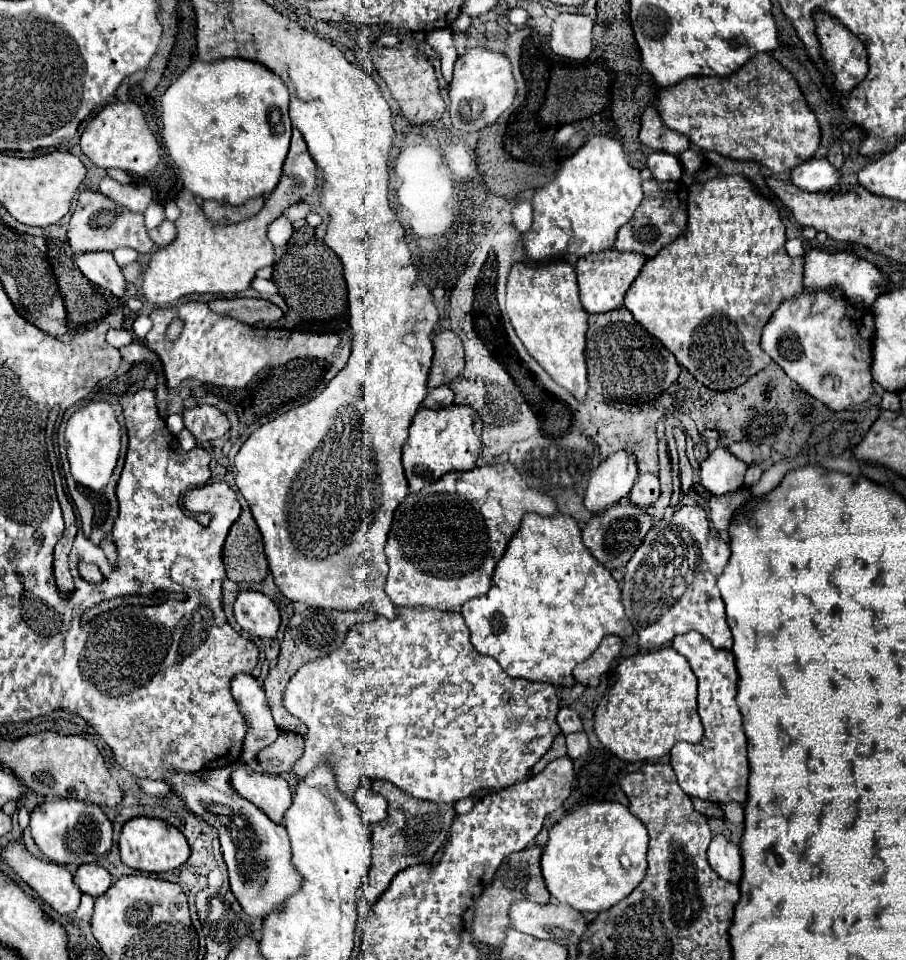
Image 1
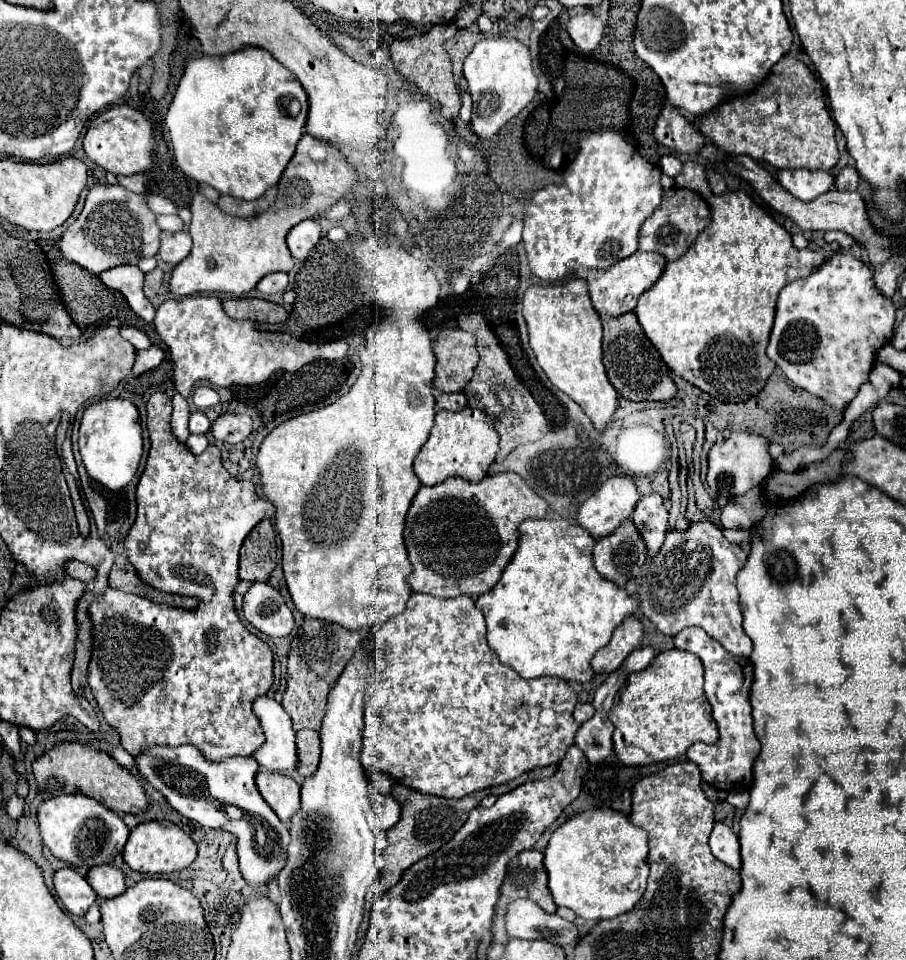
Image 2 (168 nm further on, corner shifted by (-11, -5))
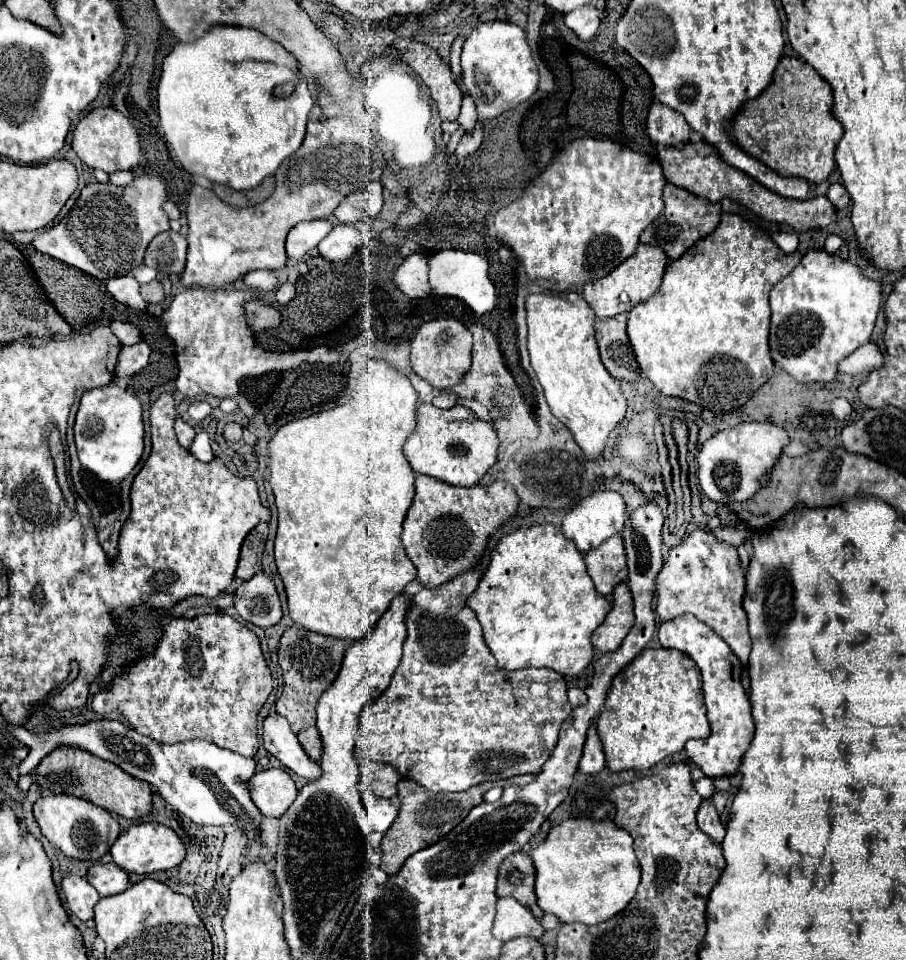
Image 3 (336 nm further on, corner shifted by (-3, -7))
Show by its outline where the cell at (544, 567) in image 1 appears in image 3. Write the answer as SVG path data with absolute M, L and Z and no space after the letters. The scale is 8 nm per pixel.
M539 523L503 535L493 545L487 569L475 593L467 599L467 605L475 611L485 633L485 643L501 669L551 667L567 677L577 677L593 661L595 649L591 645L591 633L603 623L611 609L611 603L591 585L581 553L551 523Z

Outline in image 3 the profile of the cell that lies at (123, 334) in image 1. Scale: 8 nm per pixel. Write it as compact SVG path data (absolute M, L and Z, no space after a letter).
M113 321L111 323L111 331L115 333L115 337L121 341L121 345L135 345L141 341L141 333L137 327L133 327L131 323L123 323L123 321Z

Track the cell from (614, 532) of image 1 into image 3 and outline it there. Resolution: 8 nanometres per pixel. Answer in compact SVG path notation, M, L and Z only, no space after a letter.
M621 535L609 537L603 541L603 545L599 545L599 549L591 549L591 553L585 555L585 565L595 583L595 589L603 597L609 597L613 587L627 579L625 547Z

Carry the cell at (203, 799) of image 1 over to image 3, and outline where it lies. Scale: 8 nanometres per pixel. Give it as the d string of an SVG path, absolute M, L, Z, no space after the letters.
M93 719L83 725L63 725L41 733L31 733L25 727L11 727L11 733L29 747L29 755L19 765L21 775L31 773L39 761L57 747L79 747L147 781L169 805L199 825L239 825L251 839L259 835L261 813L249 797L249 779L255 775L255 763L215 743L193 739L175 745L159 745L117 719Z

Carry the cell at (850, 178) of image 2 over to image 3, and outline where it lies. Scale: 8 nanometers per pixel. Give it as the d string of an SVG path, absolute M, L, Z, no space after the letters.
M833 183L833 185L829 187L827 199L833 203L833 207L835 207L837 211L843 211L843 209L847 209L847 207L849 207L849 203L851 203L851 199L849 199L849 193L847 193L847 189L845 189L841 183Z

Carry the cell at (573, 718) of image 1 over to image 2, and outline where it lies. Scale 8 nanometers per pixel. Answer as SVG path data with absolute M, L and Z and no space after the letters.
M579 703L579 705L575 707L575 711L573 711L573 717L575 717L575 723L577 723L577 725L585 723L587 719L591 719L591 715L593 715L593 713L595 713L593 705L589 705L589 703Z

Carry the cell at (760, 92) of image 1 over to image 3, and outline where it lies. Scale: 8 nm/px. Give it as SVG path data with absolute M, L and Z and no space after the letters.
M781 57L771 85L753 101L747 101L731 123L731 137L749 155L785 177L803 177L821 183L835 169L835 149L843 129L831 117L831 85L799 57Z

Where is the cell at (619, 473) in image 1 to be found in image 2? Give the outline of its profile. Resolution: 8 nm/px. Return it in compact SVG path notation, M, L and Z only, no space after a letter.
M615 475L607 479L597 493L593 493L579 509L577 521L595 539L613 533L621 521L629 519L641 493L635 479L629 475Z

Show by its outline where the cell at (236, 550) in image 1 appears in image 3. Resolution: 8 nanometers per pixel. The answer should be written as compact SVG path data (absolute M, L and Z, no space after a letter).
M259 523L243 541L241 547L241 557L239 557L239 567L237 567L237 577L241 579L251 579L255 573L261 571L261 555L265 549L267 541L267 523Z

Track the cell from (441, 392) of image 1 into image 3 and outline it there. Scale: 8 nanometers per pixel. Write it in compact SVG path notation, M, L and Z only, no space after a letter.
M441 391L437 397L433 397L433 405L437 407L455 407L457 405L457 395L451 391Z

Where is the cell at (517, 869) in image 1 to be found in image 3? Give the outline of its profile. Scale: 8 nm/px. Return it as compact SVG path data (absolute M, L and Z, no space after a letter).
M517 851L501 863L497 877L497 895L515 897L533 913L535 919L543 917L543 911L539 909L535 897L535 867L527 853Z

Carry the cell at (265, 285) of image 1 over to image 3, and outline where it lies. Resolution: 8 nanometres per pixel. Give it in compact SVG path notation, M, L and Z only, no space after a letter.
M281 283L277 287L277 301L279 303L289 303L293 297L295 297L295 285L293 283Z

